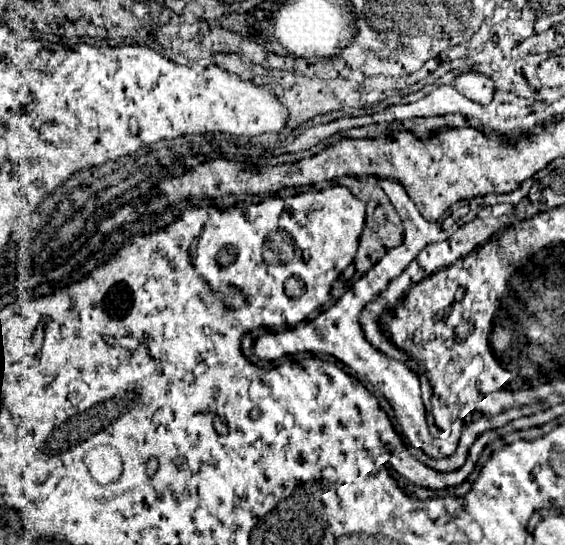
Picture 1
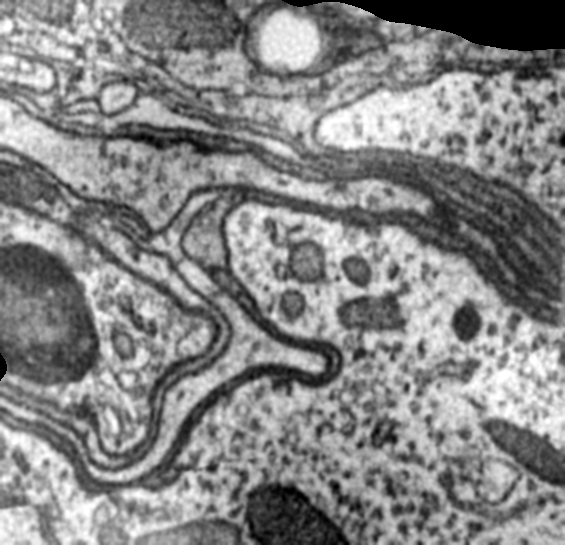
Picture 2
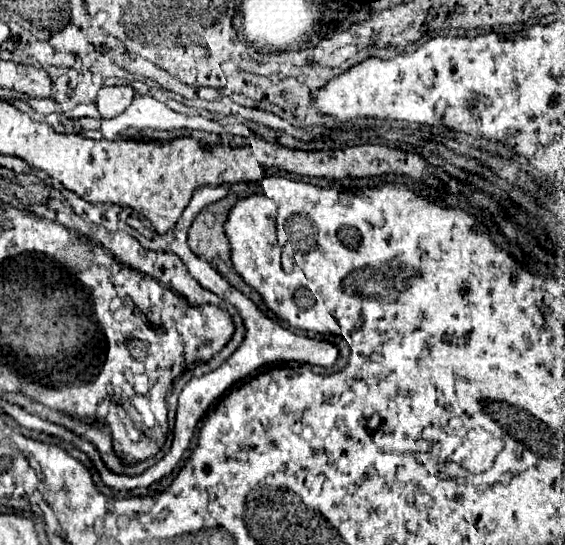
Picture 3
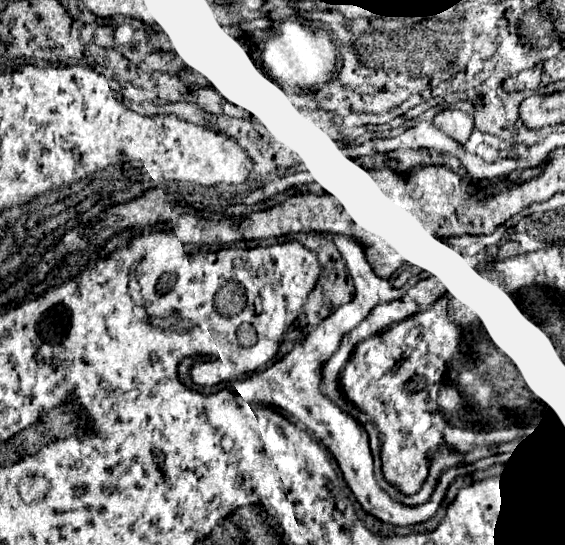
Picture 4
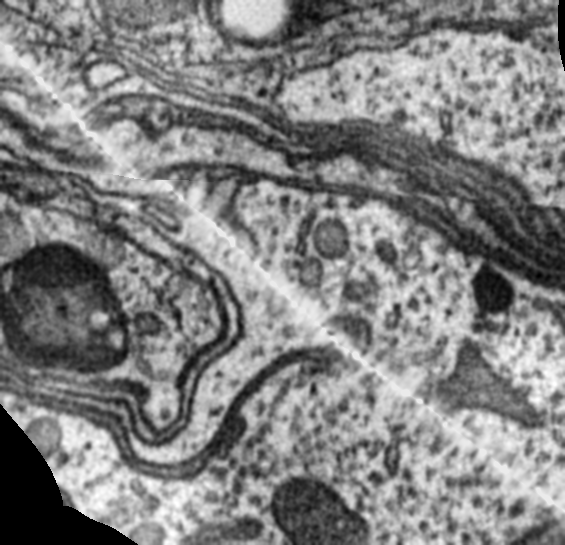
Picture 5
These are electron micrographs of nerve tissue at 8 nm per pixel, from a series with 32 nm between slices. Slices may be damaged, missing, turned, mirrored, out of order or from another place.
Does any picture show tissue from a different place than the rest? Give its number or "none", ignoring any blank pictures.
none

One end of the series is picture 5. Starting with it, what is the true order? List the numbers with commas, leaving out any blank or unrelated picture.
5, 4, 1, 2, 3

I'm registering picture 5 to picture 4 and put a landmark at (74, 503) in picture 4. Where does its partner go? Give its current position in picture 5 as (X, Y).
(476, 473)

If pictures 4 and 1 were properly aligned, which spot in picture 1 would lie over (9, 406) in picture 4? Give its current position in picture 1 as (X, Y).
(75, 385)

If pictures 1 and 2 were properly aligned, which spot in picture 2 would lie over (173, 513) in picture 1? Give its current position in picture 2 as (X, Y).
(425, 527)

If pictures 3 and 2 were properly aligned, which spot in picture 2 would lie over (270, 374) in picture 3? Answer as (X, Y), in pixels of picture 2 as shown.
(257, 378)

